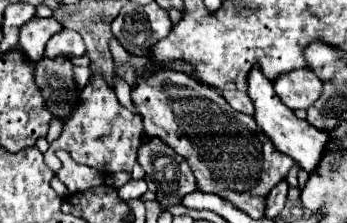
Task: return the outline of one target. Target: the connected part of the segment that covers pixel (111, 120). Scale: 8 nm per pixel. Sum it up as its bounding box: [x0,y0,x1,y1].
[44,75,144,173]

